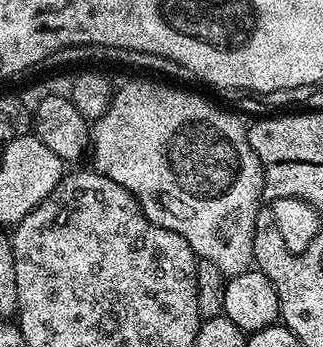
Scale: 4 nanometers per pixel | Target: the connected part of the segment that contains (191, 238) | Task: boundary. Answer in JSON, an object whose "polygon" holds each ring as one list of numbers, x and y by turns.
{"polygon":[[152,79,156,81,128,81,124,86,117,88,113,94,113,101,111,107,108,109,106,115,100,117,94,122,94,128,91,130,91,142,90,142,90,155,96,159,96,165,94,165,95,172,100,173,104,177,114,179,114,183,118,183,122,187,126,187,126,191,130,191,136,196,136,202,142,207,142,211,146,215,146,219,150,219,158,227,166,227,170,231,174,231,178,235,182,235,182,239,186,239,186,243,190,243,190,247,196,253,199,260,210,260,215,266,220,267,221,271,228,277,236,277,240,273,246,272,247,269,253,268,254,262,252,256,254,255,254,231,256,230,256,217,262,212,262,198,264,197,264,169,260,165,258,155,254,155,254,147,250,147,250,139,248,138,248,125,246,121,243,121,236,113,227,113,224,109,219,109,216,105,211,105,204,97,199,97,196,93,187,93,184,89,175,89,172,85,163,85,163,80]]}

